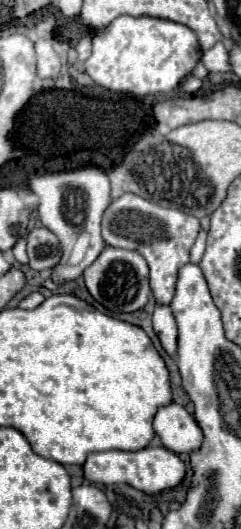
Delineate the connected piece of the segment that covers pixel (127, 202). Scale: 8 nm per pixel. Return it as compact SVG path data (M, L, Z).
M126 193L120 199L112 201L102 219L102 237L108 245L122 247L122 249L134 249L146 259L150 267L150 287L152 287L152 293L158 305L170 305L172 293L176 293L176 273L190 261L190 247L194 245L194 239L198 233L200 233L200 221L196 217L180 213L178 209L164 209L132 193Z

